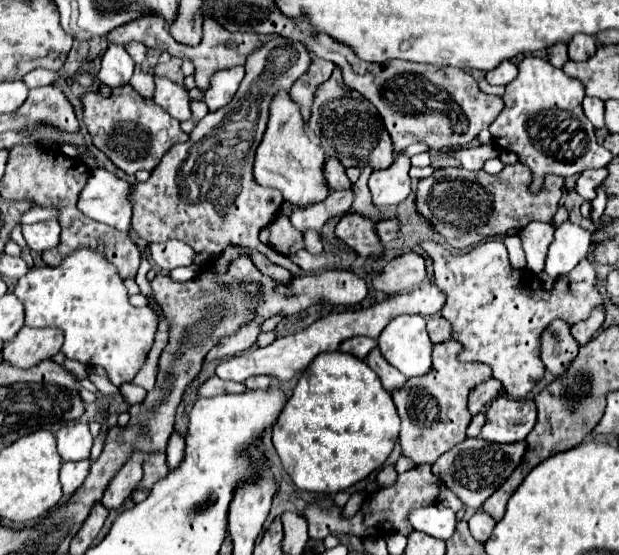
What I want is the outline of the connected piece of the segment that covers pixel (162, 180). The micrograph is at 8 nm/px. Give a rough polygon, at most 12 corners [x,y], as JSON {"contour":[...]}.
{"contour":[[266,42],[230,104],[198,120],[148,182],[132,230],[196,252],[248,246],[284,198],[256,184],[268,106],[308,70]]}

